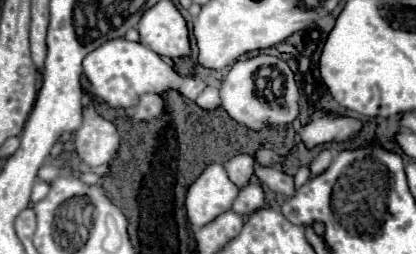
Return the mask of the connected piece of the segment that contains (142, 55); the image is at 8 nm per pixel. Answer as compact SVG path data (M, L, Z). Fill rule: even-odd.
M126 38L108 40L106 44L98 46L94 52L90 52L84 62L84 74L92 86L92 92L104 100L112 108L124 108L130 110L134 104L138 104L140 96L146 92L164 94L166 90L176 90L188 100L196 100L196 96L206 88L206 84L200 78L192 76L180 76L172 66L168 66L156 52L152 52L142 42L130 42Z

